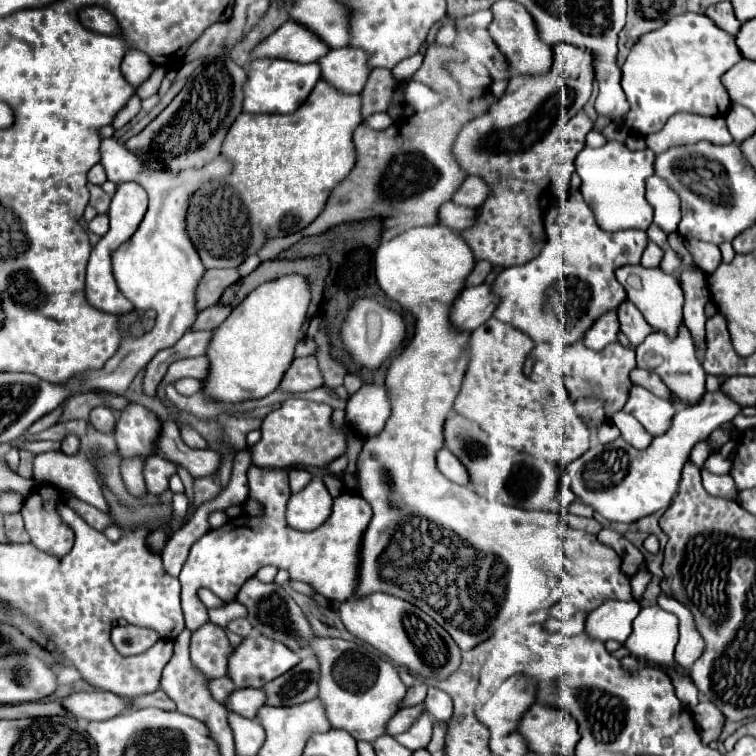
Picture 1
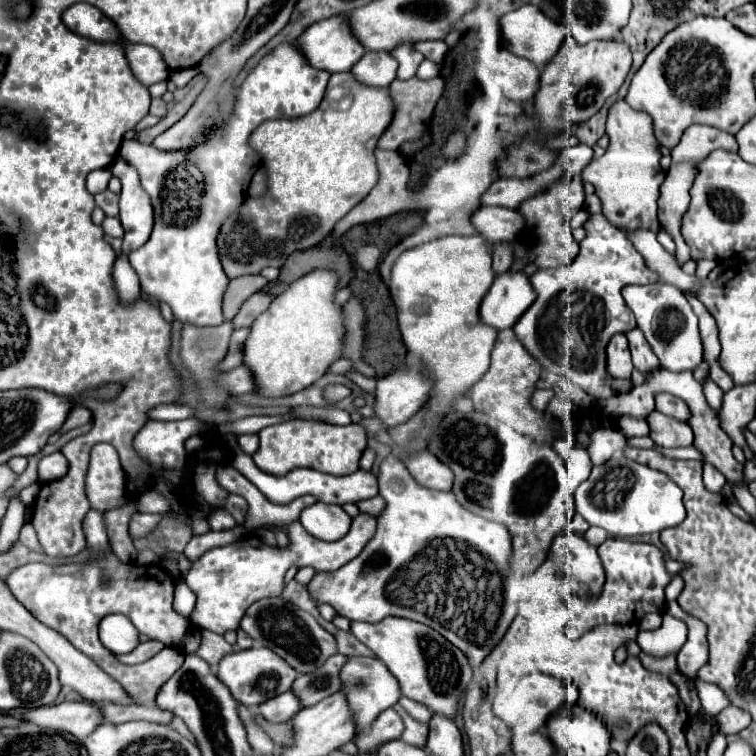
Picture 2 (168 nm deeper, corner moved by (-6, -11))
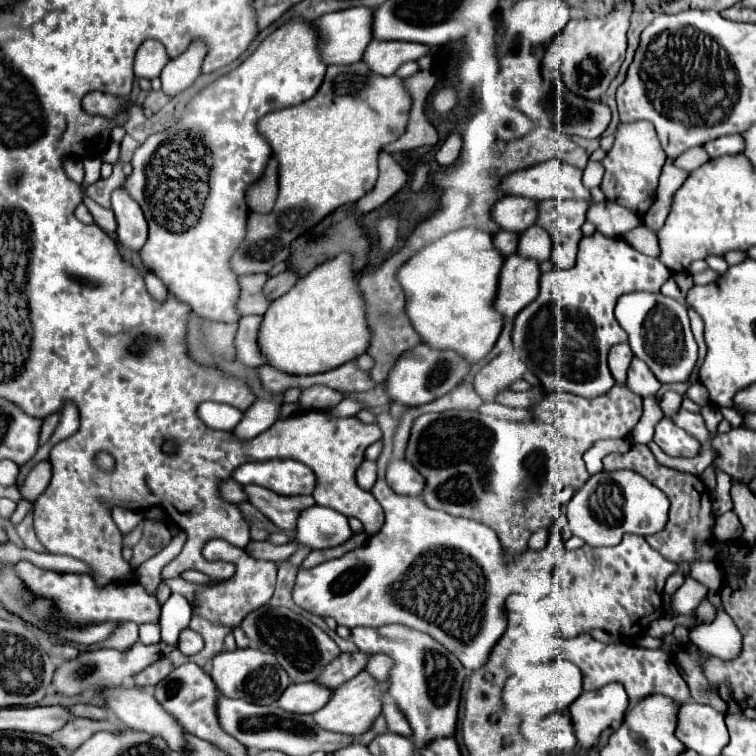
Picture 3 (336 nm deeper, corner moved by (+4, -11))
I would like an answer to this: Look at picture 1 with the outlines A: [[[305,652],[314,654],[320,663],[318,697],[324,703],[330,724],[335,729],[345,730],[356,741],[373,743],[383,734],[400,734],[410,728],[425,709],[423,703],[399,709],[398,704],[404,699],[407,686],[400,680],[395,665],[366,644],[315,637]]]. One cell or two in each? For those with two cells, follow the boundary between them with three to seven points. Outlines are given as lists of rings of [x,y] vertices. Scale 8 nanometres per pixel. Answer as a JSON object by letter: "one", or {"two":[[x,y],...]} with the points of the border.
{"A":{"two":[[399,709],[385,724],[386,733]]}}

